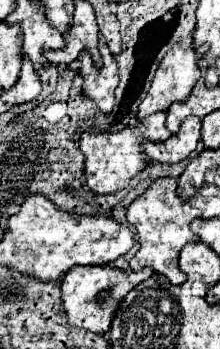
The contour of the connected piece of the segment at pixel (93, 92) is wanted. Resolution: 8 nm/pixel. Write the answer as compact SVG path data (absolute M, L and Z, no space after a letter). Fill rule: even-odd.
M100 38L98 48L100 48L104 66L96 68L90 54L84 52L78 60L78 72L84 80L84 84L82 84L84 96L90 98L100 108L100 112L108 114L114 106L114 88L118 86L118 66L102 38Z

